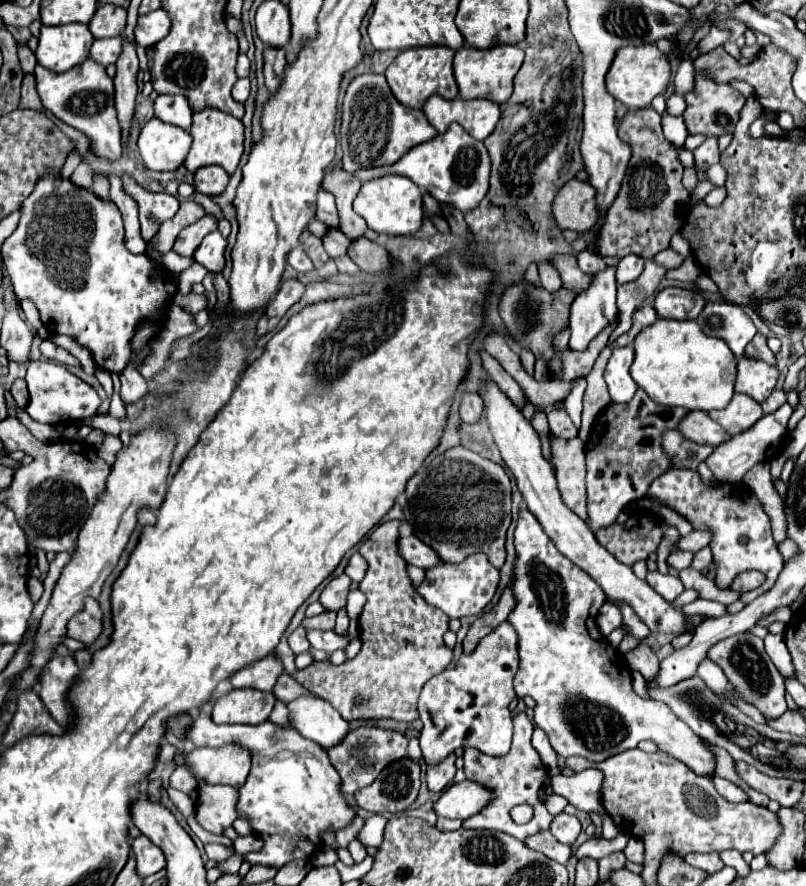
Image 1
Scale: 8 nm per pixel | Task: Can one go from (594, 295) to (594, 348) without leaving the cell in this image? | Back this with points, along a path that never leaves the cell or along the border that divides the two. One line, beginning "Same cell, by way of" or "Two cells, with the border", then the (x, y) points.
Two cells, with the border (568, 349), (576, 351), (585, 351), (589, 347), (589, 344), (605, 328), (608, 328), (612, 323), (615, 323), (617, 321)

